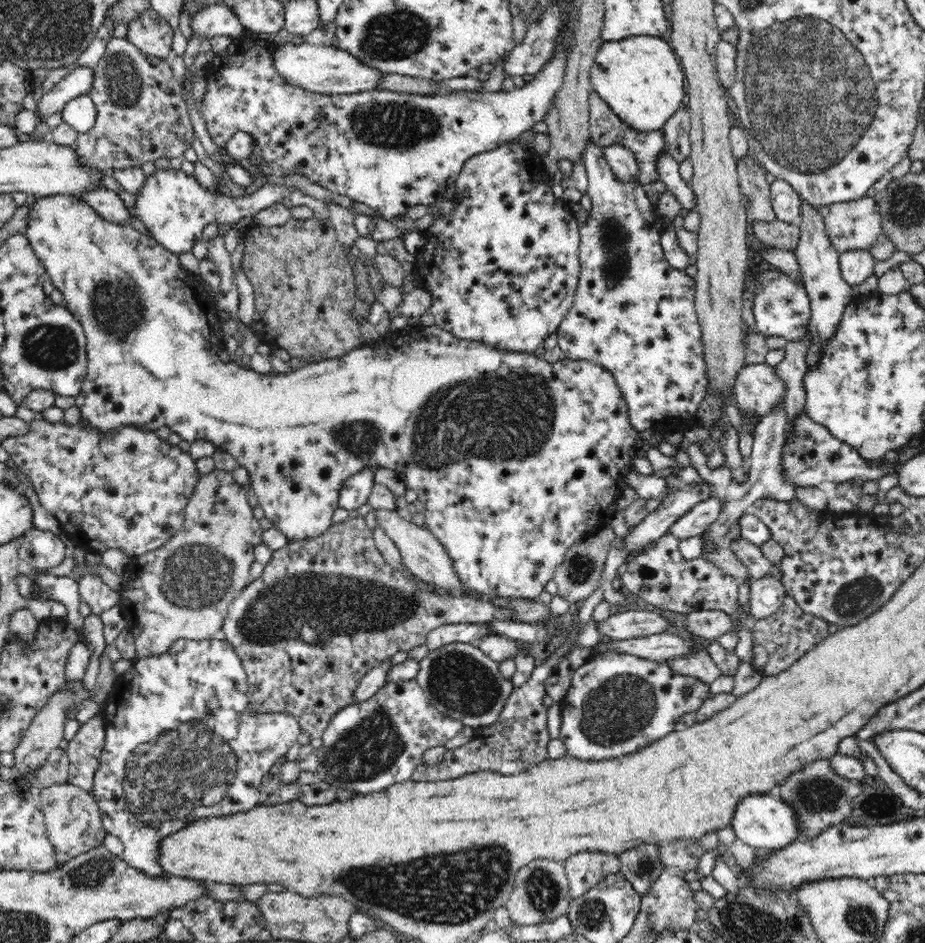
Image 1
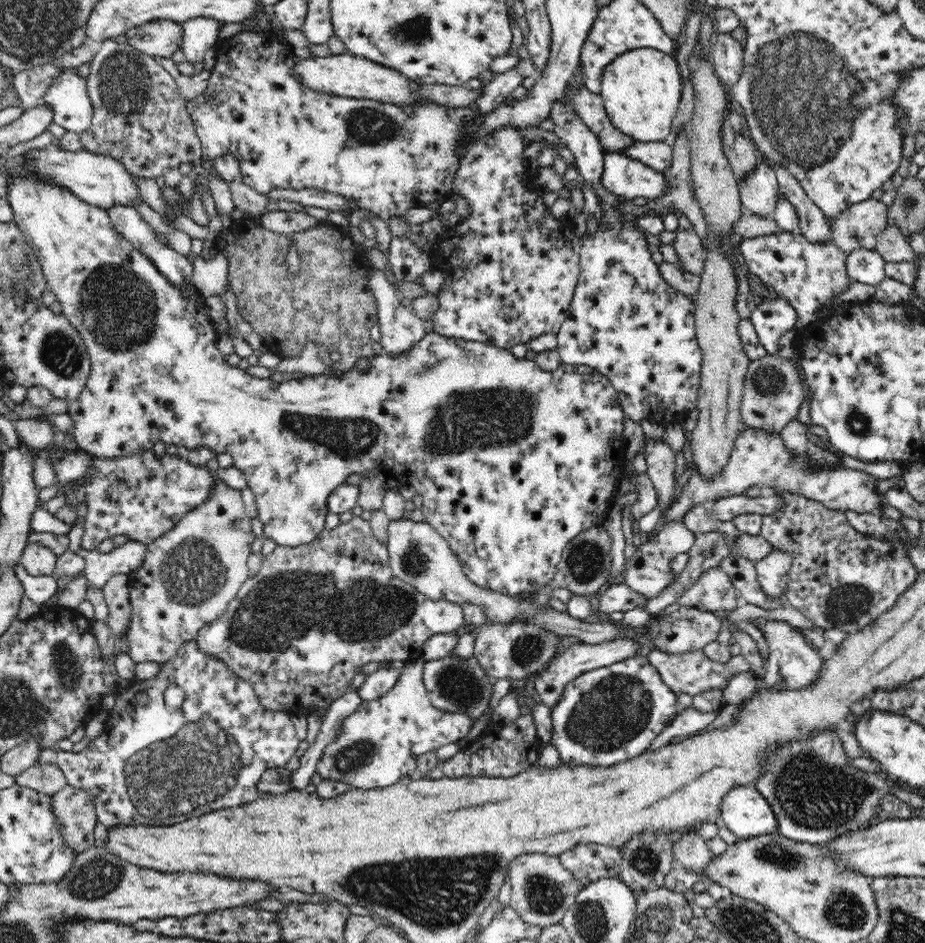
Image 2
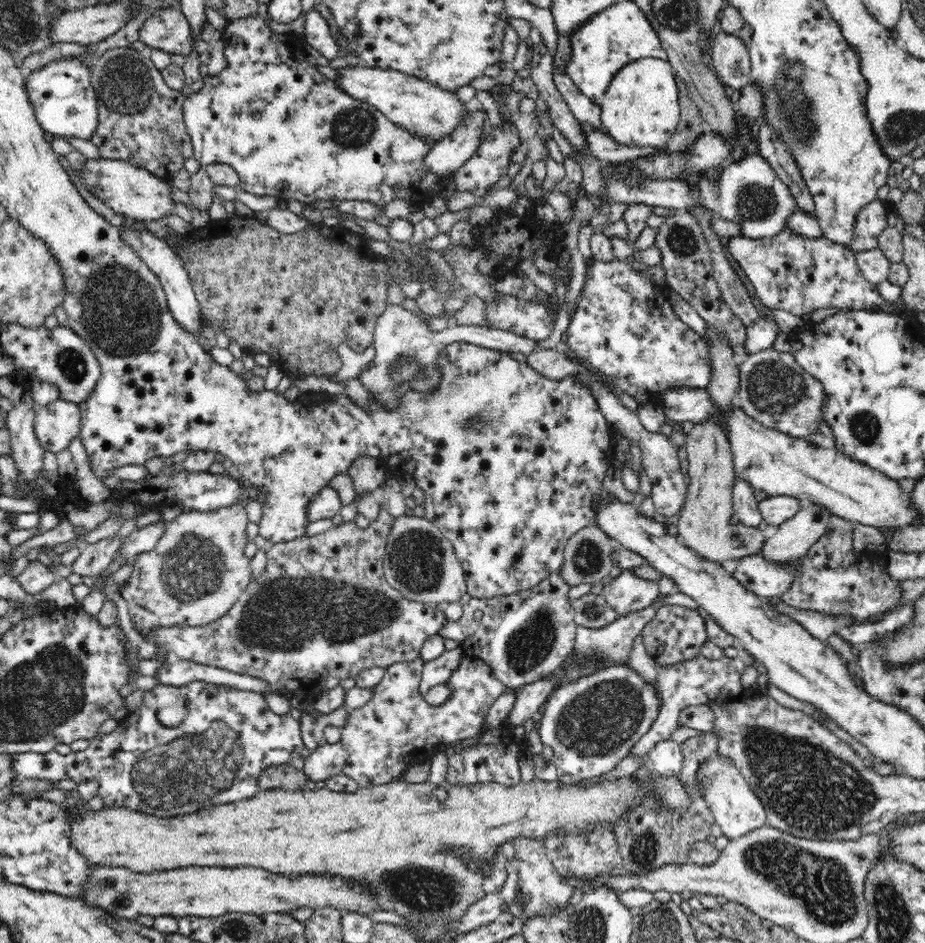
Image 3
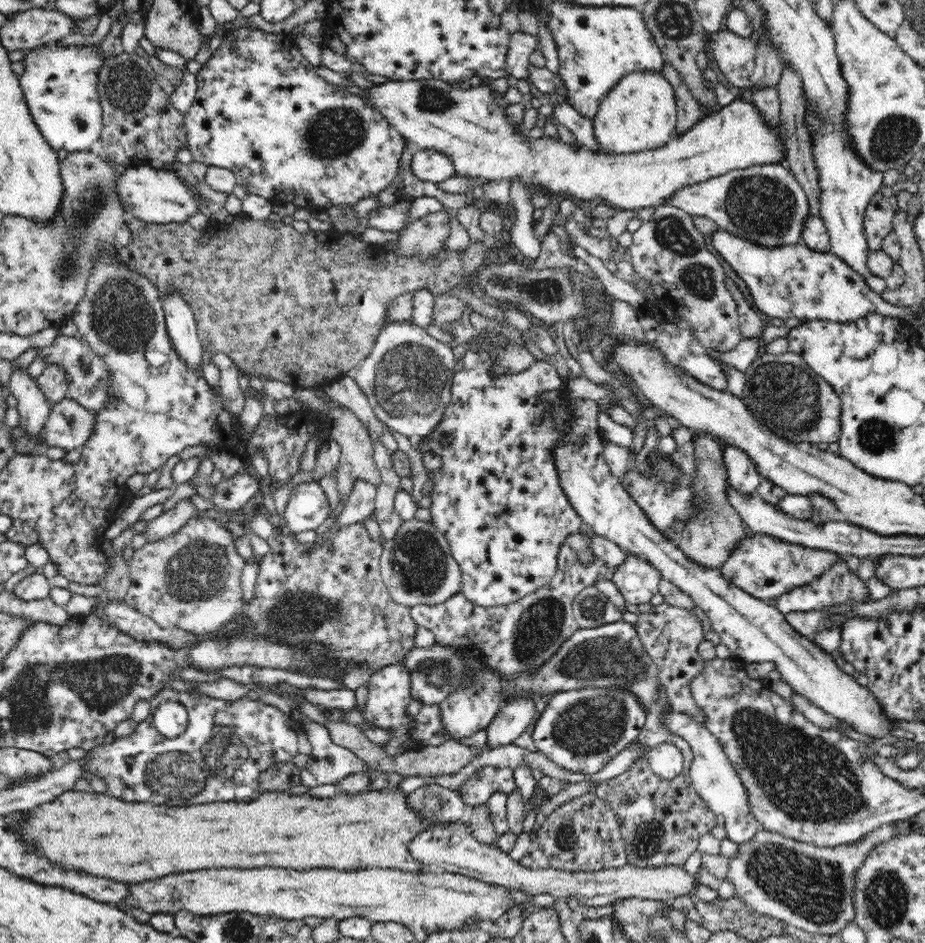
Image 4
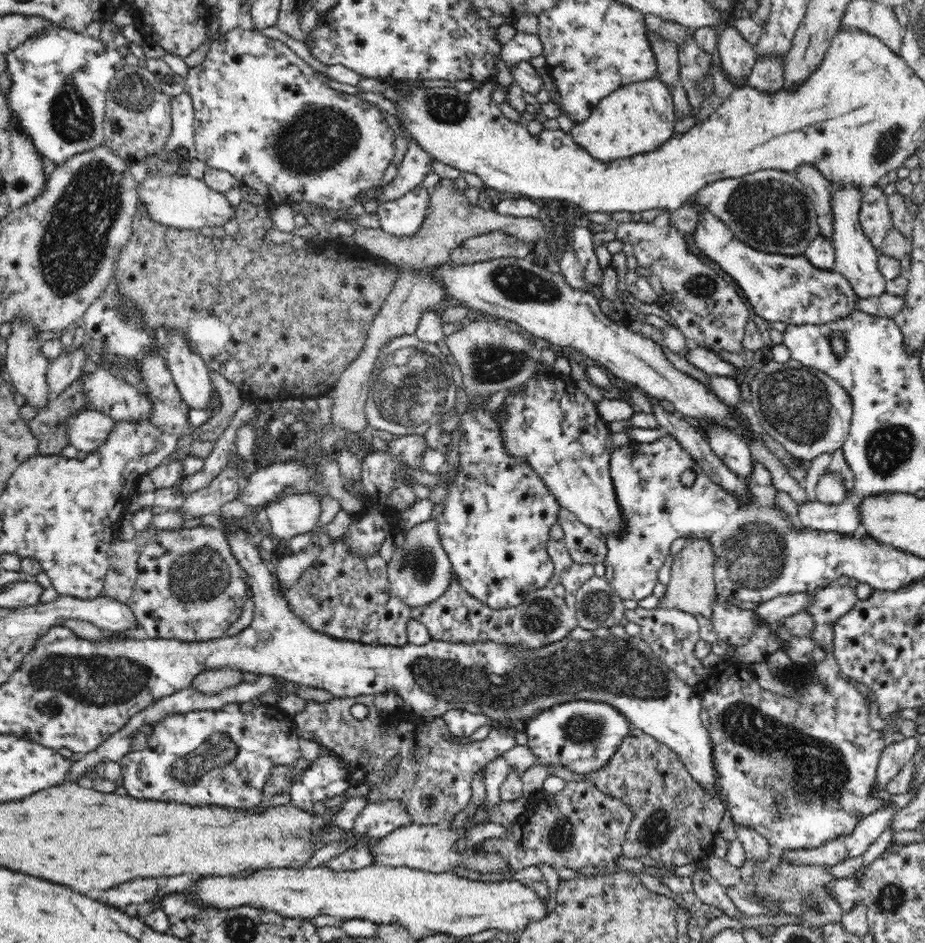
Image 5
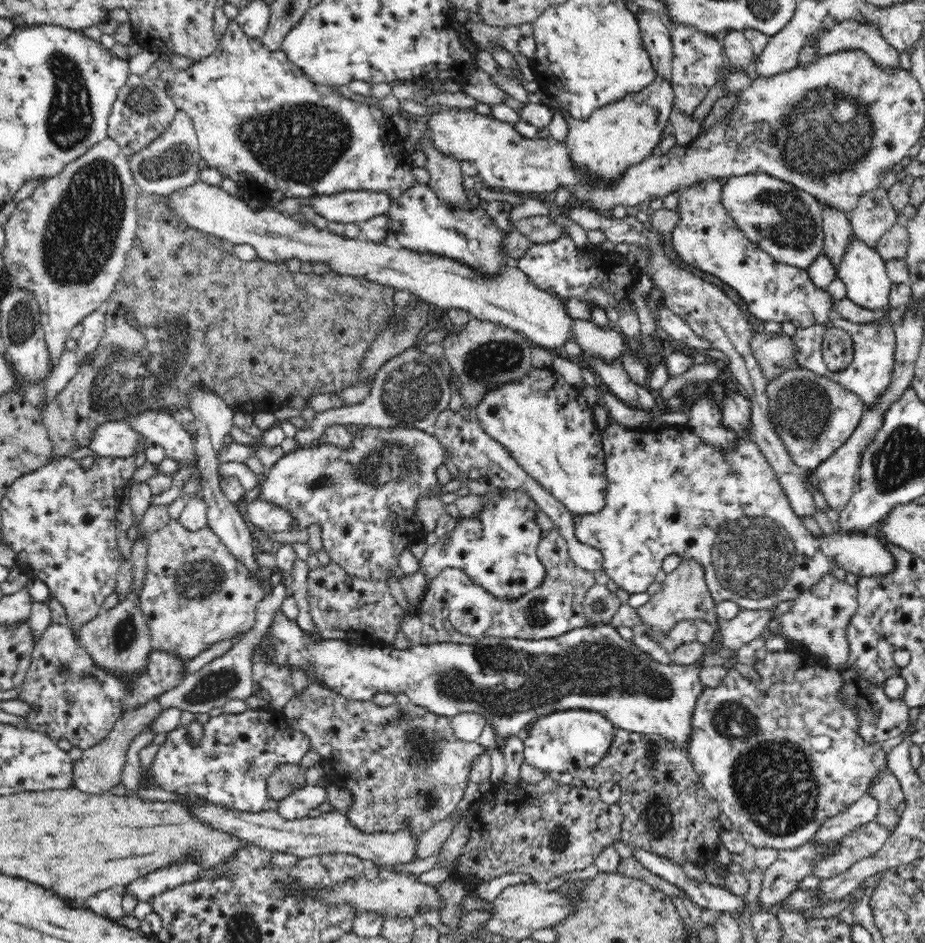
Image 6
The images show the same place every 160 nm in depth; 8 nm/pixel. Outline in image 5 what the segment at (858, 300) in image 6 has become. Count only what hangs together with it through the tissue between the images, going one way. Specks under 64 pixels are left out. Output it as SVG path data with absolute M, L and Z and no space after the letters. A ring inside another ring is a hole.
M852 187L852 190L834 191L834 205L832 205L832 215L834 215L834 237L833 248L835 251L835 271L840 273L850 282L852 292L856 293L856 298L879 297L885 293L886 280L880 273L878 258L879 251L871 244L870 239L864 235L859 222L861 208L862 190Z

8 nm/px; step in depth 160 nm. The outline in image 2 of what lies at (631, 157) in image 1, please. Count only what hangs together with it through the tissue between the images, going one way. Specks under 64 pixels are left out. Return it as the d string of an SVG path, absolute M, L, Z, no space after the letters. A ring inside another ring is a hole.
M618 152L605 154L600 183L609 194L628 204L636 198L658 202L672 190L665 173Z

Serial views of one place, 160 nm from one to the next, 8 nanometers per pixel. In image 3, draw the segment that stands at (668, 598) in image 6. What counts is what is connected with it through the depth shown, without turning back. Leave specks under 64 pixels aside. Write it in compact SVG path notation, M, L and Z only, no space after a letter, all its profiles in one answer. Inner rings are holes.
M712 419L695 424L685 435L685 448L689 480L685 503L679 514L677 537L701 557L721 565L731 565L748 554L761 552L764 543L761 527L746 526L735 519L733 484L736 475L724 429Z

